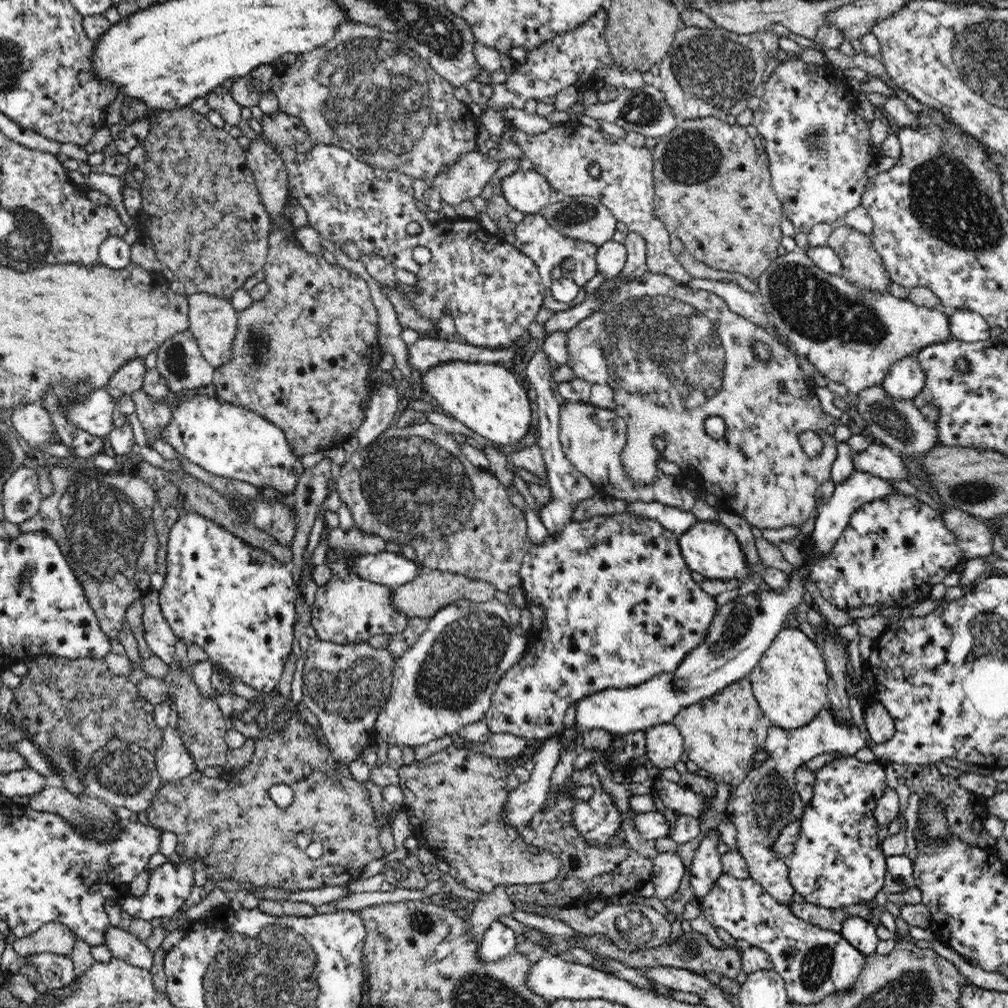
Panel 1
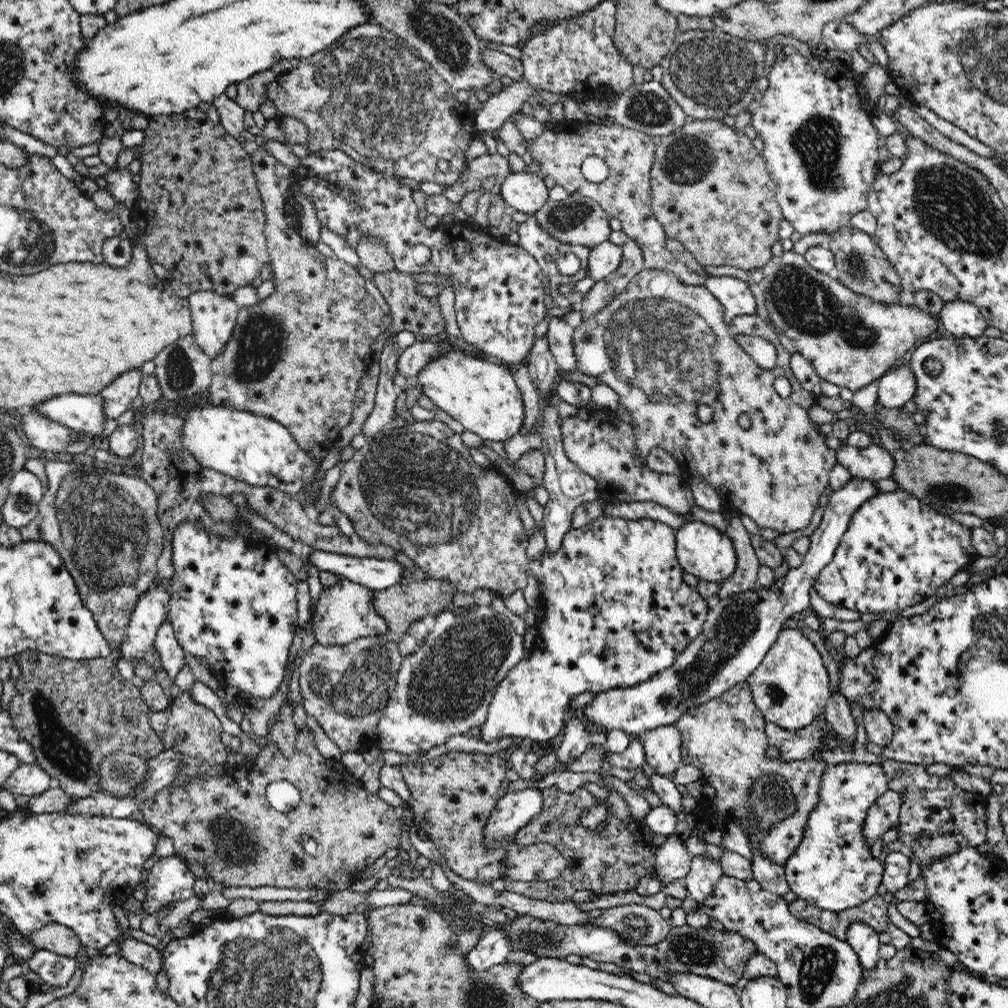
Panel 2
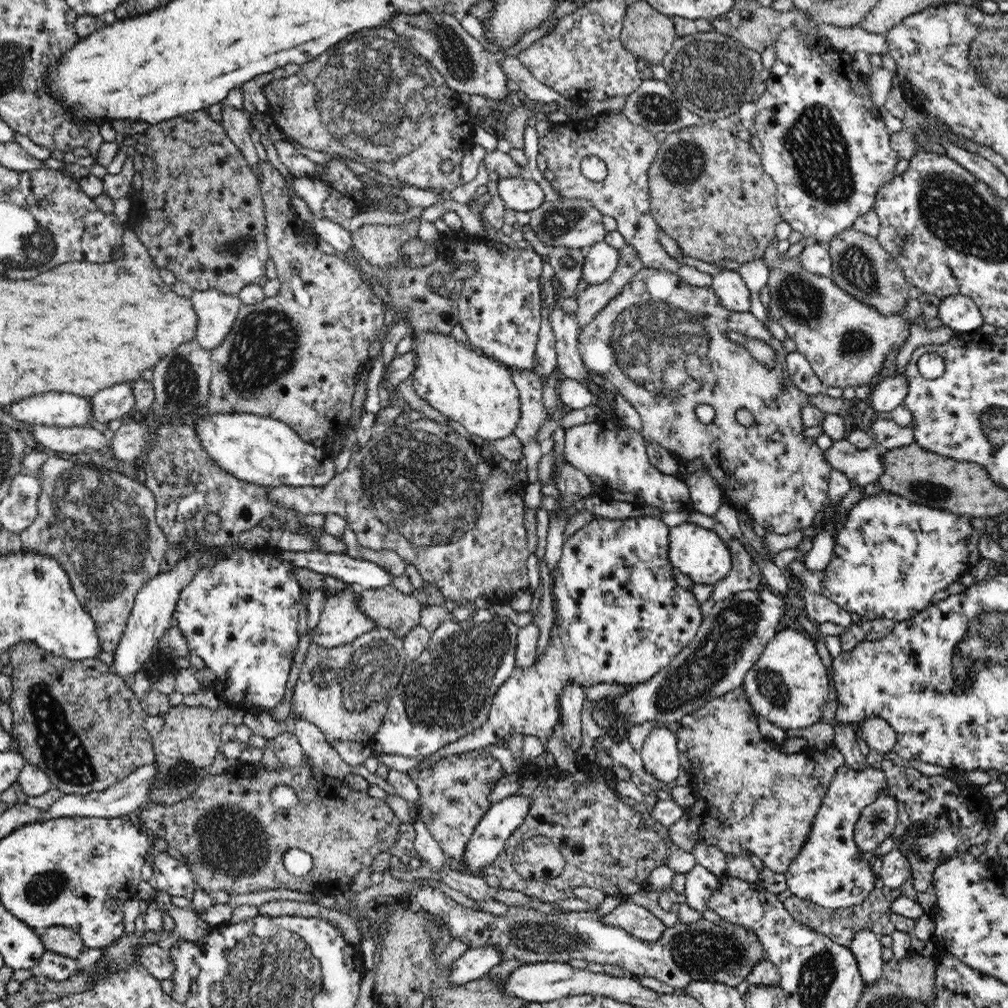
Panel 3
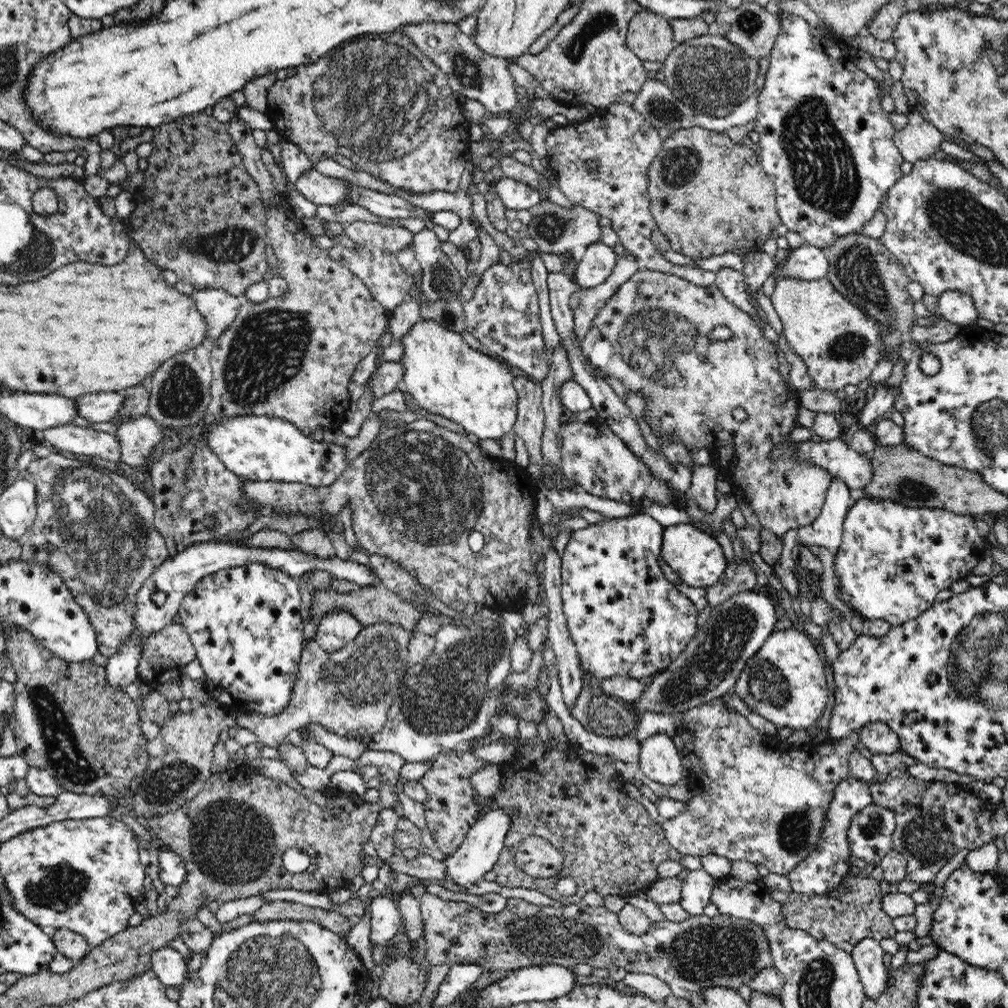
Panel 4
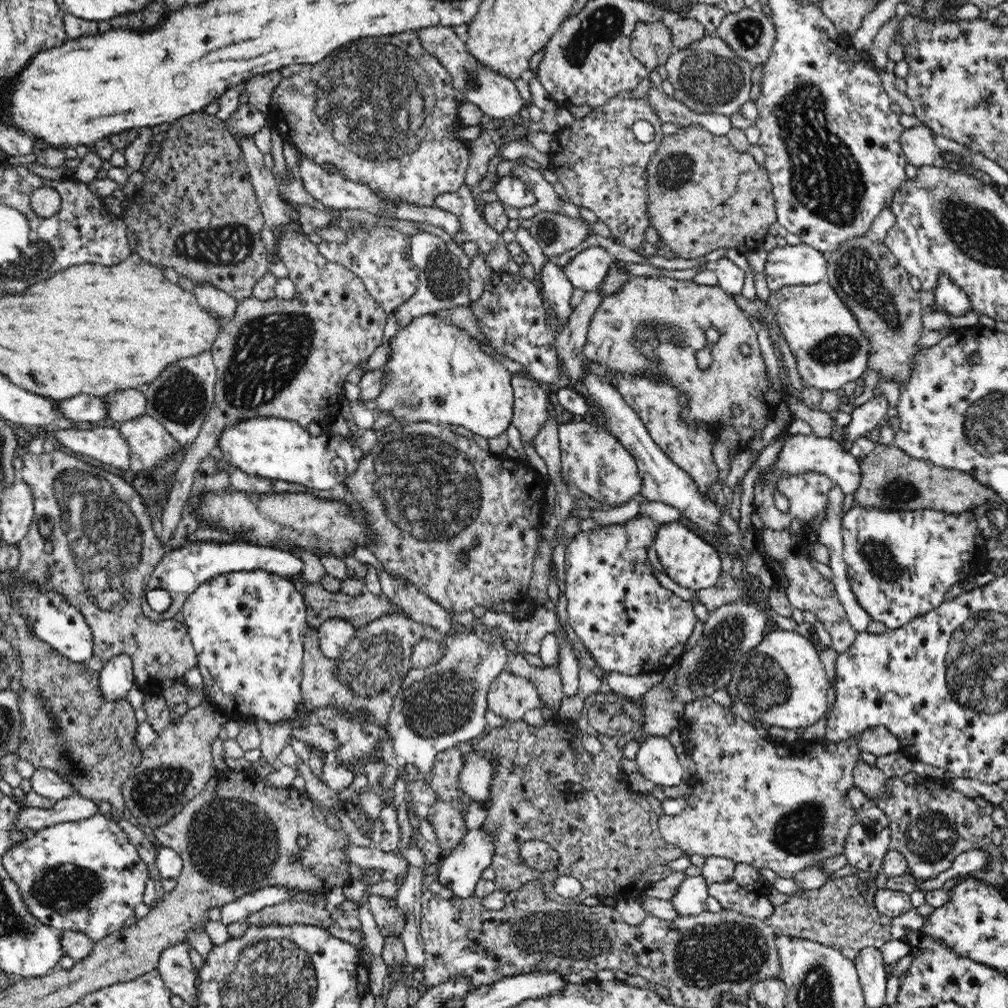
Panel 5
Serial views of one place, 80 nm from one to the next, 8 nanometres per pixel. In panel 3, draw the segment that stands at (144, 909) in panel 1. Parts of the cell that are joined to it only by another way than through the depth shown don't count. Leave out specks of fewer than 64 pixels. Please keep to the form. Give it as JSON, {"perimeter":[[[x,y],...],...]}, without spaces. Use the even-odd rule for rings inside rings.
{"perimeter":[[[162,851],[157,852],[151,886],[162,888],[170,896],[185,896],[192,900],[194,883],[192,873],[184,861]]]}

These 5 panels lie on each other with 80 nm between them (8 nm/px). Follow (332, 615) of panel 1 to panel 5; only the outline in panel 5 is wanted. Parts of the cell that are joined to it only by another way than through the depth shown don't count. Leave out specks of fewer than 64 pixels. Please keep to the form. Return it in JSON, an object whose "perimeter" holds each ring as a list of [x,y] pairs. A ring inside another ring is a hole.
{"perimeter":[[[335,618],[325,620],[317,629],[321,652],[329,661],[335,661],[344,656],[356,628],[344,619]]]}

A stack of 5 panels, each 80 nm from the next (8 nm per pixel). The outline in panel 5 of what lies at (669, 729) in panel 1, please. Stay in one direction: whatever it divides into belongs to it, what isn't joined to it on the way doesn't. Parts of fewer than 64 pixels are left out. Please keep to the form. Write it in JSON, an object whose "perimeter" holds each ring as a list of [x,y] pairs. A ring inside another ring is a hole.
{"perimeter":[[[648,736],[639,744],[635,761],[637,771],[657,786],[674,786],[685,770],[683,756],[665,736]]]}

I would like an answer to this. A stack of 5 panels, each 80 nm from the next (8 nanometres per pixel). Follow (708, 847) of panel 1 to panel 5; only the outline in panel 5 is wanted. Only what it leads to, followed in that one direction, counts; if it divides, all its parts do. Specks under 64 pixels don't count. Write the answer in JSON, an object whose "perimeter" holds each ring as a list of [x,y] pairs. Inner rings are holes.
{"perimeter":[[[689,876],[676,888],[676,892],[670,896],[670,903],[678,916],[696,916],[707,910],[706,898],[708,898],[707,880],[703,876]]]}

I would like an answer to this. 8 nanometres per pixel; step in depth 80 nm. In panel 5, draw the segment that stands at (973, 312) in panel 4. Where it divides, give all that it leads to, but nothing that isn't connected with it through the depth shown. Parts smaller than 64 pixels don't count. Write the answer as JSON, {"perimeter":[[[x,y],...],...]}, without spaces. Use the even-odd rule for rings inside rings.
{"perimeter":[[[947,275],[938,278],[933,293],[935,296],[934,304],[937,309],[956,316],[972,309],[968,295],[959,286],[956,286]]]}

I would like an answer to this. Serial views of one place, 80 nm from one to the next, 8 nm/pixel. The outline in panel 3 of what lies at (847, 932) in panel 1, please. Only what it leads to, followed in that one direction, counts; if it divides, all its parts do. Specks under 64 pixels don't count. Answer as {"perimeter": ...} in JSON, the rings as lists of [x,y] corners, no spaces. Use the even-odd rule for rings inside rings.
{"perimeter":[[[861,930],[853,936],[851,951],[865,986],[880,980],[883,973],[882,944],[870,930]]]}

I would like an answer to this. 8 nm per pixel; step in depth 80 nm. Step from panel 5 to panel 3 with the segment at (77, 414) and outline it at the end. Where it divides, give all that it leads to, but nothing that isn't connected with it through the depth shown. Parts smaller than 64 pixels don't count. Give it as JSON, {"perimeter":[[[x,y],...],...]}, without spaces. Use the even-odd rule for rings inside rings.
{"perimeter":[[[128,383],[117,384],[88,397],[88,403],[92,407],[92,420],[106,425],[132,411],[132,386],[133,384]]]}

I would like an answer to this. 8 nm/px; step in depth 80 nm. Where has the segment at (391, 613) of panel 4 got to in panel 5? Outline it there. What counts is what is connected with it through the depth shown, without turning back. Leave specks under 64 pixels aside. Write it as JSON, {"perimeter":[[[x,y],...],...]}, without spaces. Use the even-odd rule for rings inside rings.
{"perimeter":[[[302,574],[286,576],[286,580],[294,584],[297,592],[304,599],[306,621],[308,621],[308,626],[312,628],[318,628],[325,620],[338,618],[352,623],[352,626],[357,629],[366,626],[369,622],[384,616],[384,614],[388,614],[388,612],[397,612],[397,610],[393,610],[388,597],[384,594],[382,596],[373,596],[370,592],[365,592],[362,596],[350,596],[343,592],[334,594],[324,589],[320,583],[308,583]]]}

